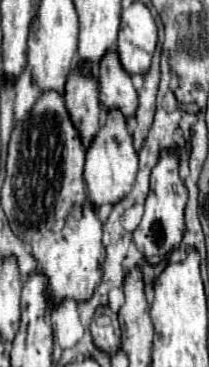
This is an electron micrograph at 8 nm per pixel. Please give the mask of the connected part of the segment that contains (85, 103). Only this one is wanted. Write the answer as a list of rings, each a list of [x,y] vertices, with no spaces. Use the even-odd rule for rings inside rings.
[[[75,69],[67,77],[65,105],[75,129],[79,129],[83,147],[87,149],[87,141],[91,141],[91,137],[95,137],[95,133],[99,131],[101,101],[97,93],[97,77],[81,75],[81,71]]]

